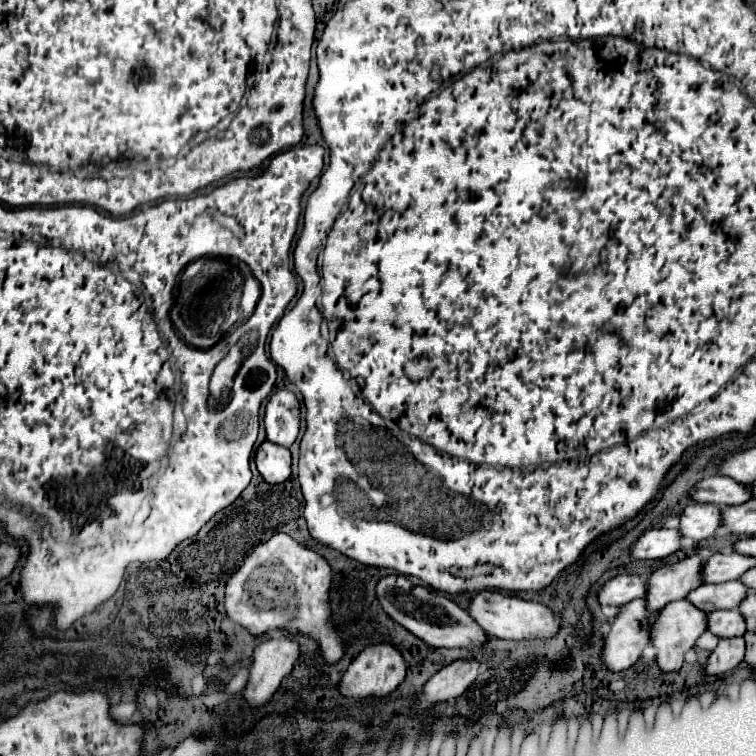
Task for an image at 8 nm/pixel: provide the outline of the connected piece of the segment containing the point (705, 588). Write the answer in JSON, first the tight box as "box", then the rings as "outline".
{"box":[688,580,750,612],"outline":[[[740,580],[722,582],[722,584],[702,584],[700,588],[692,590],[688,598],[704,612],[720,610],[720,608],[738,608],[740,602],[748,596],[750,588]]]}

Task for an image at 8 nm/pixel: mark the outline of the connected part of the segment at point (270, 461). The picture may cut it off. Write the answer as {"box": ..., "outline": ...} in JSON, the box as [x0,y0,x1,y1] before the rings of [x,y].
{"box":[256,442,290,484],"outline":[[[264,442],[256,450],[256,468],[268,484],[280,484],[290,476],[290,450]]]}

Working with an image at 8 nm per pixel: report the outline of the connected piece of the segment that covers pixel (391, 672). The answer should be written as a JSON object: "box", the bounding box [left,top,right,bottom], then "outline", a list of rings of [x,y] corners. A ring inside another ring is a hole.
{"box":[340,642,406,700],"outline":[[[386,642],[374,644],[374,646],[366,646],[348,666],[340,682],[340,692],[342,696],[352,698],[352,700],[364,700],[364,698],[374,698],[374,696],[382,698],[394,692],[396,686],[404,680],[404,676],[406,676],[406,666],[404,666],[402,654],[392,644],[386,644]]]}

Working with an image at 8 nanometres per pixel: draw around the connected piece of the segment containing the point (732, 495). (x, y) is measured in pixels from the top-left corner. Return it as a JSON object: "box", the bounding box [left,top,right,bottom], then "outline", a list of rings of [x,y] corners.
{"box":[690,476,752,506],"outline":[[[710,476],[696,484],[696,488],[690,492],[690,496],[696,502],[710,502],[720,506],[738,506],[752,498],[752,492],[748,486],[728,478],[728,476]]]}

